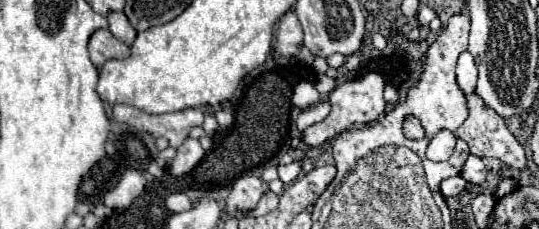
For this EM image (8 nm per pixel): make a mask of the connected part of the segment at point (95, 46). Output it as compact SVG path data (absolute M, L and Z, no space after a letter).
M98 29L88 43L90 59L96 67L102 67L108 59L124 59L130 53L130 47L118 41L108 29Z

